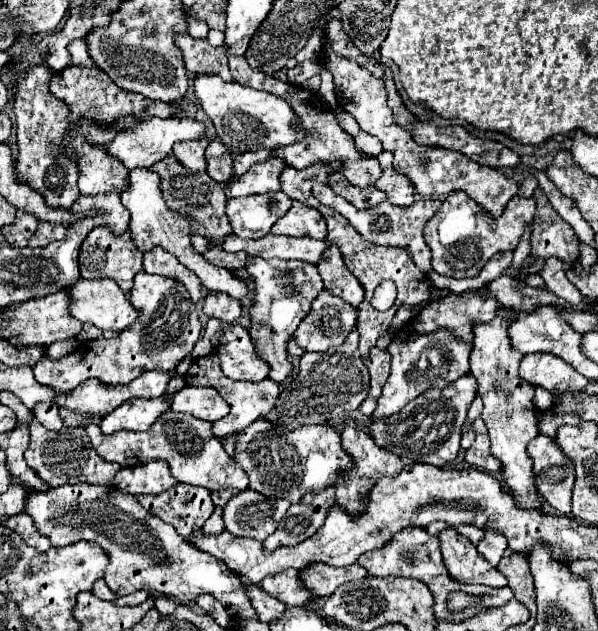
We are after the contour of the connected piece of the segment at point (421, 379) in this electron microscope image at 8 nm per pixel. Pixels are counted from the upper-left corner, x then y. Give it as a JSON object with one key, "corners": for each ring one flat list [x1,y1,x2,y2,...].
{"corners":[[403,328,391,340,387,352,391,354,391,374,383,386,377,408,371,414,371,420,383,420,391,414,397,414,405,404,415,400,419,394,429,388,445,388,463,374,469,372,469,354,471,346,463,346,463,342,451,342,451,338,439,334,415,334,411,328]]}

